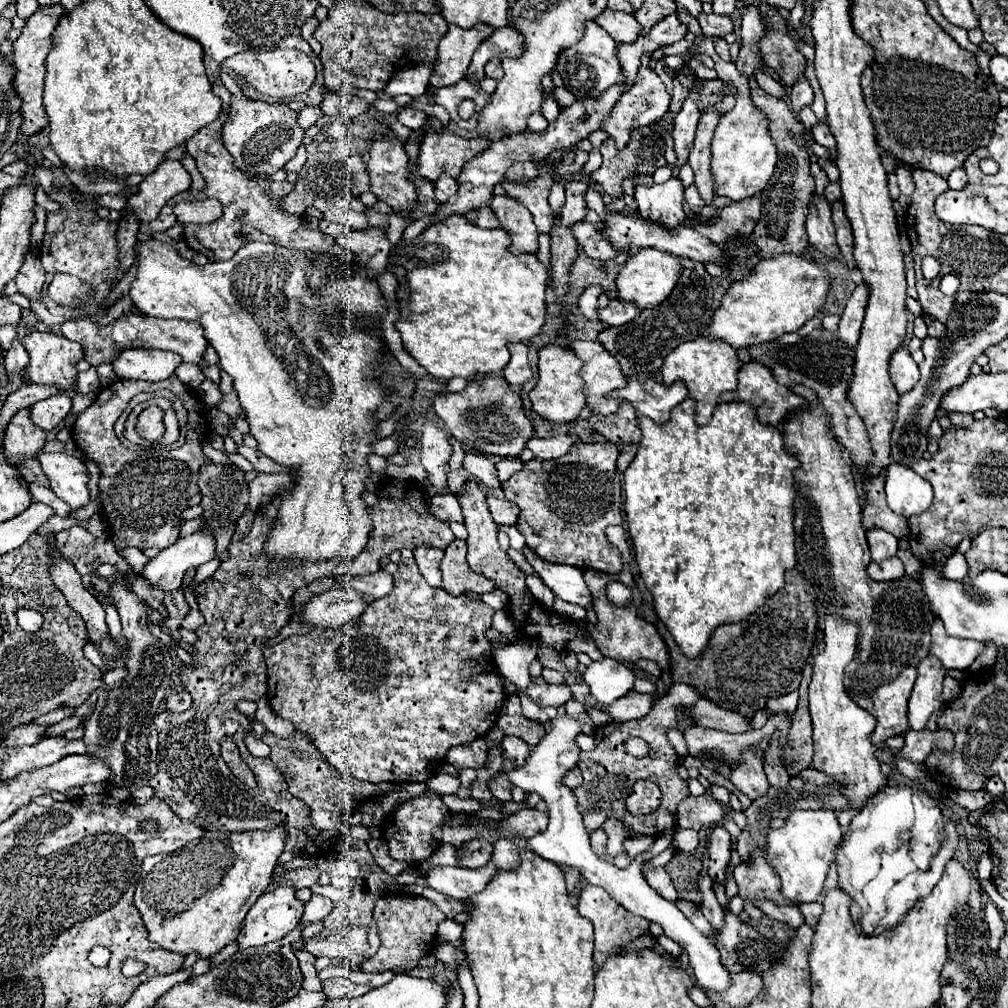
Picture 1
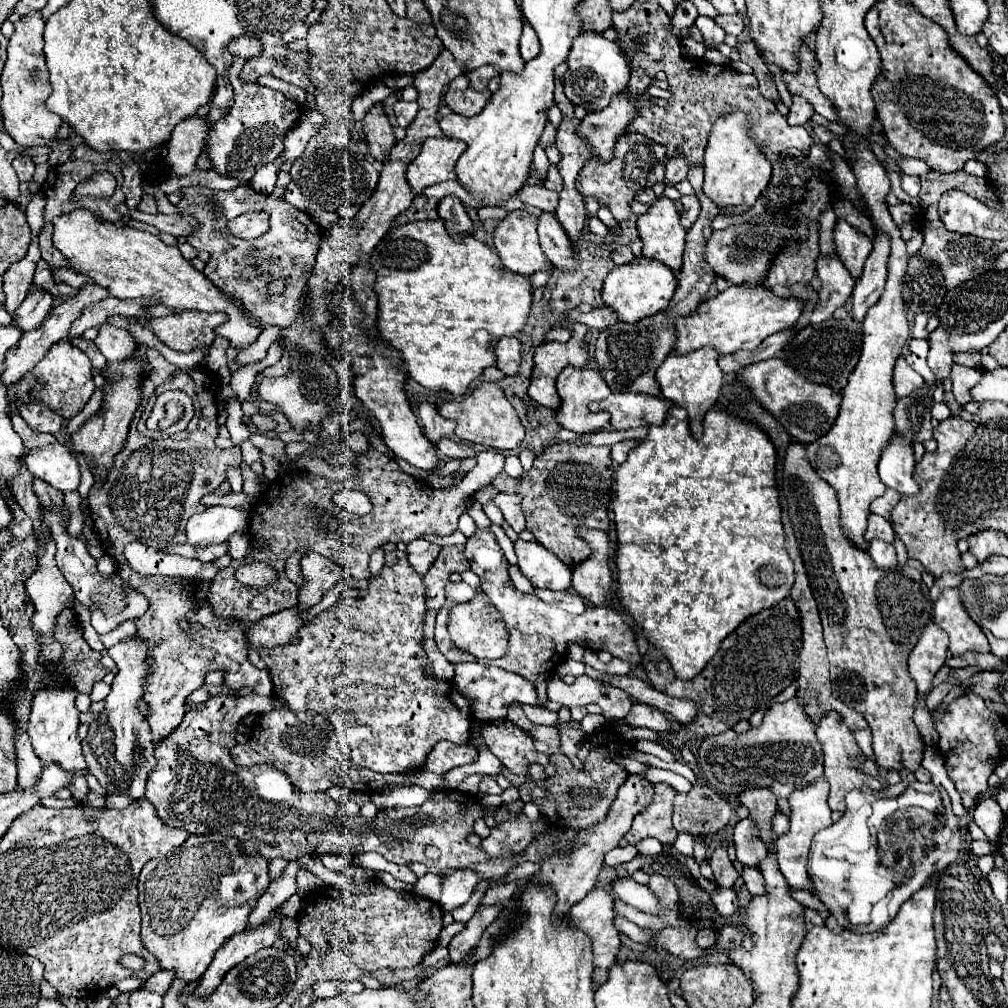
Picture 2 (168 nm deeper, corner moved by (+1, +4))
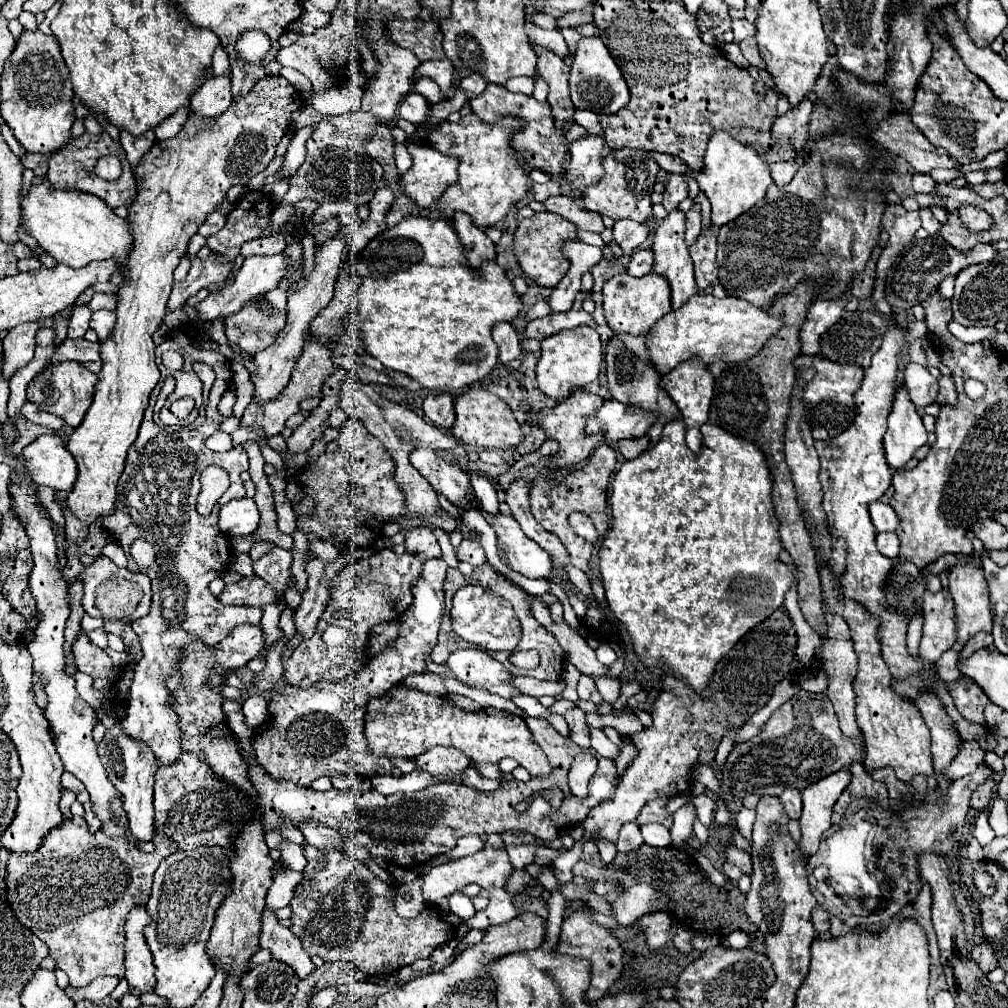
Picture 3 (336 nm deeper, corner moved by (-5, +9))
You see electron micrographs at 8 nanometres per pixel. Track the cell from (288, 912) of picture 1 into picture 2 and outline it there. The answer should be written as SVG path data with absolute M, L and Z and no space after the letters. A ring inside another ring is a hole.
M274 914L274 920L270 924L262 924L262 928L256 928L254 932L238 932L234 938L230 938L214 956L210 968L206 970L206 976L202 976L200 984L192 990L196 998L206 1000L222 982L228 970L232 970L238 962L246 960L248 956L256 954L262 948L270 948L278 940L278 920L282 916Z

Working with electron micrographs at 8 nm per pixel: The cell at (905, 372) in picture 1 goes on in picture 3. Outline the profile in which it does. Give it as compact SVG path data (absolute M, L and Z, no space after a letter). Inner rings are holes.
M918 363L906 365L904 387L908 389L908 395L918 409L924 409L926 405L934 403L936 393L938 393L938 381L928 373L926 367L922 367Z

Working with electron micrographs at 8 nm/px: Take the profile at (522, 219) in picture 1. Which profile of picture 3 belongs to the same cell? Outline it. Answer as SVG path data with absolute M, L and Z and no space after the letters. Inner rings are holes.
M542 211L534 213L530 219L522 219L514 231L514 255L526 277L532 277L538 285L556 287L568 271L568 261L562 255L562 245L566 239L576 239L576 227L558 213Z

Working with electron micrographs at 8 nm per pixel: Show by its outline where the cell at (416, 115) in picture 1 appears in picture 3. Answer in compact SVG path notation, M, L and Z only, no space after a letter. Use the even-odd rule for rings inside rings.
M410 91L400 105L400 117L414 125L422 123L428 117L428 111L430 111L428 101L420 93L414 93L414 91Z

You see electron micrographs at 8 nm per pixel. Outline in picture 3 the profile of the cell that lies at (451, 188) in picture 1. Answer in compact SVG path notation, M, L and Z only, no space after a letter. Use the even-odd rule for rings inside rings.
M456 211L456 215L452 217L452 225L454 225L456 233L460 235L462 245L466 247L466 257L468 257L472 267L480 267L480 263L484 259L494 259L496 257L494 243L490 241L490 237L482 229L478 229L472 223L470 215L466 215L462 211Z

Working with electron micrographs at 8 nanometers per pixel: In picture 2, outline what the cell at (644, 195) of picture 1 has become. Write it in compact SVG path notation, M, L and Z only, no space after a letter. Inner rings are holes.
M666 196L658 198L658 202L650 206L648 214L638 216L638 234L640 234L640 240L644 244L644 248L642 248L642 256L644 258L664 262L674 274L680 272L686 230L680 226L680 214L674 208L674 202L670 198L666 198Z

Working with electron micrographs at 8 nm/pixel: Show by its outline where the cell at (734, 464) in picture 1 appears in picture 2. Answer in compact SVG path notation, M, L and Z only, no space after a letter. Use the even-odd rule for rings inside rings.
M672 406L668 410L668 416L662 426L650 426L648 436L644 442L634 448L626 462L620 464L615 471L613 483L612 512L614 512L614 524L616 524L616 568L618 568L618 588L616 597L620 600L621 610L628 612L636 624L640 624L642 632L646 634L646 640L656 646L666 660L670 662L672 670L680 680L692 680L698 676L708 660L718 652L720 642L732 634L746 618L758 614L764 608L776 606L780 600L784 600L794 584L794 564L784 550L784 530L782 530L782 508L780 498L776 490L776 452L770 444L768 436L754 428L754 424L746 424L742 420L734 420L734 416L726 416L718 410L710 410L704 416L704 436L700 440L694 440L688 430L688 416L684 408Z

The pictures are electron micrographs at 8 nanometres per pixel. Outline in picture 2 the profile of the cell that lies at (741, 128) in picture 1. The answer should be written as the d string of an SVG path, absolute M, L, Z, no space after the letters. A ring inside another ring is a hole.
M742 114L718 118L708 134L702 192L718 208L744 206L742 212L748 212L752 204L758 200L758 196L766 190L770 176L772 176L772 164L762 156L762 152L758 152L758 146L754 146L754 140L750 140L750 136L746 134L746 118Z

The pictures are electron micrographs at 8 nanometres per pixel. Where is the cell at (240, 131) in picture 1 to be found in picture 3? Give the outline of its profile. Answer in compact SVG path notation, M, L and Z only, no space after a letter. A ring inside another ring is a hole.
M282 75L256 81L252 91L242 97L234 99L228 111L224 111L216 121L204 121L194 115L188 117L184 129L166 141L156 141L152 149L144 155L142 163L134 169L138 181L138 197L130 207L130 227L134 233L132 257L128 259L126 279L118 291L118 321L108 341L102 343L102 371L98 373L94 401L84 417L84 421L74 429L68 441L68 451L74 455L78 463L78 479L68 493L68 507L74 511L76 517L86 521L88 525L102 515L112 513L114 499L116 499L116 483L126 463L128 447L138 437L138 429L148 407L148 397L160 379L160 369L154 359L154 343L152 333L164 321L166 315L166 301L170 289L174 285L172 273L178 267L180 257L186 253L190 237L196 233L198 225L204 223L206 215L216 211L216 205L224 201L224 193L232 185L244 185L250 177L258 175L268 167L276 153L276 145L288 133L292 125L292 113L302 109L304 99L294 85L290 85Z

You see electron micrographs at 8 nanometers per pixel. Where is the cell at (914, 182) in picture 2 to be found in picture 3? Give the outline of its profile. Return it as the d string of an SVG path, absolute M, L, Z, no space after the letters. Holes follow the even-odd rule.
M914 173L912 177L912 187L916 193L932 193L934 191L934 181L930 175L920 175L920 173Z

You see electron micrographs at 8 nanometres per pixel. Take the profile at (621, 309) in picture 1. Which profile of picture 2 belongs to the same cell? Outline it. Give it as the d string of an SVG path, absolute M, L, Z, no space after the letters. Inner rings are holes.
M602 306L602 308L596 308L588 314L580 314L576 318L570 318L570 322L580 322L580 324L586 324L588 328L596 328L596 330L604 330L612 324L618 322L618 318L614 316L614 312L610 312L610 308Z

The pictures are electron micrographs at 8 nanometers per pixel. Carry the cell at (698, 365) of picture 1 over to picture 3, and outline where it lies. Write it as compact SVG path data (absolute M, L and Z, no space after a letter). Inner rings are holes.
M692 357L690 361L684 361L678 367L674 367L672 371L668 371L666 375L662 375L660 385L668 391L672 401L678 405L682 419L686 421L686 427L688 427L686 445L692 451L700 451L700 447L702 447L700 427L702 427L702 423L708 421L708 411L710 411L710 403L712 403L712 395L714 395L714 375L710 375L708 365L704 365L698 357Z

